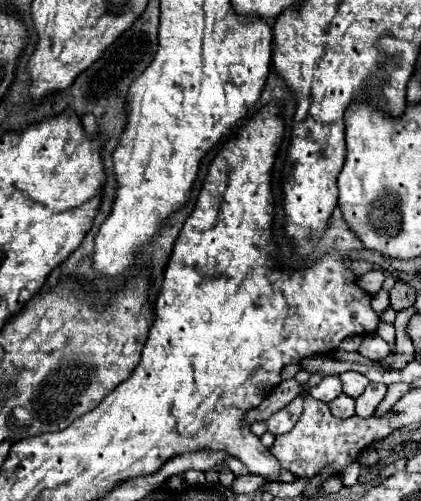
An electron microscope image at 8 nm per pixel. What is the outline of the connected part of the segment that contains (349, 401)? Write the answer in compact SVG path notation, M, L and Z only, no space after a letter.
M342 393L338 399L334 399L332 403L328 403L328 407L330 407L330 411L332 411L334 417L346 419L346 417L356 415L356 413L354 413L354 399L348 397L348 395L344 395L344 393Z

